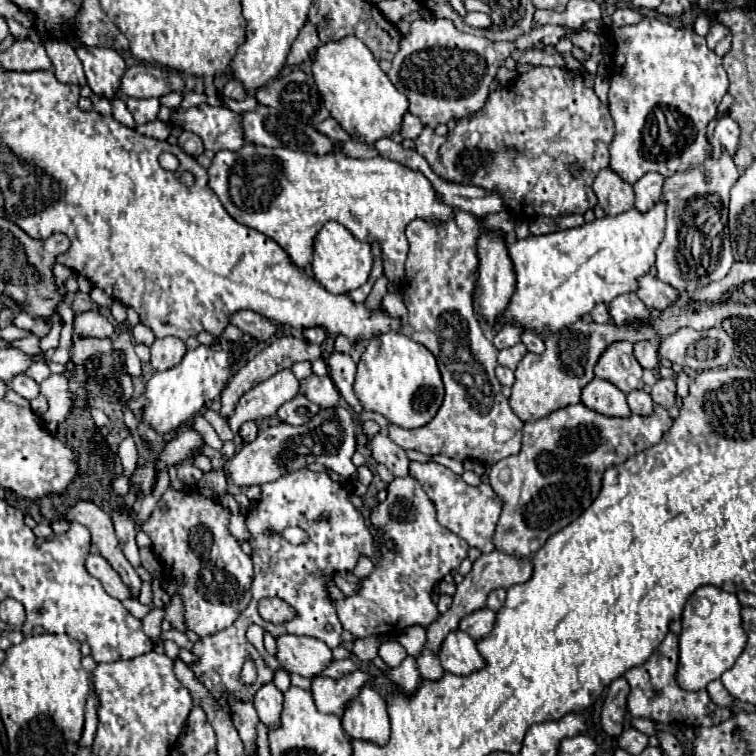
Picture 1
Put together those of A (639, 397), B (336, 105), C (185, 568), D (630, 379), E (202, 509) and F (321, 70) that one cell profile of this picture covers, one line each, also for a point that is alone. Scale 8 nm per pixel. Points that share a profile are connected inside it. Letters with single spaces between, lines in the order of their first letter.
A
B F
C E
D

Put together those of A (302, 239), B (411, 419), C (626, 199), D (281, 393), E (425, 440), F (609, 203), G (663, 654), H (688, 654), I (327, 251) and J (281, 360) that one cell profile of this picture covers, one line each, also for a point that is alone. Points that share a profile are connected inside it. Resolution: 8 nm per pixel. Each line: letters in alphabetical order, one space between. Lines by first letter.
A
B
C F
D
E
G
H
I
J

